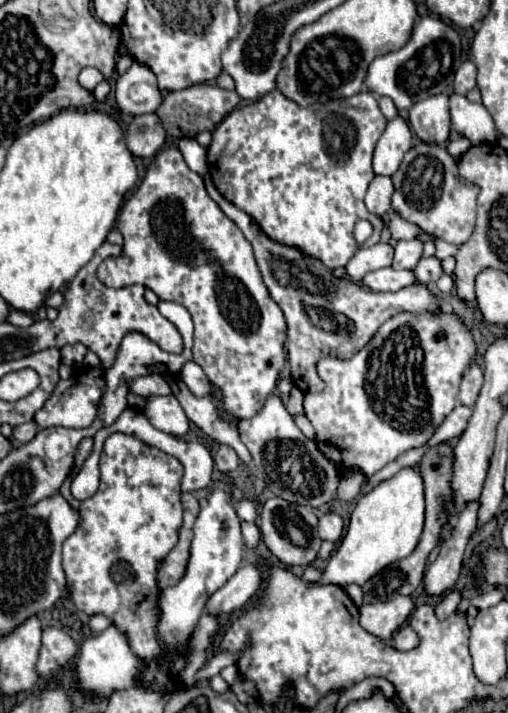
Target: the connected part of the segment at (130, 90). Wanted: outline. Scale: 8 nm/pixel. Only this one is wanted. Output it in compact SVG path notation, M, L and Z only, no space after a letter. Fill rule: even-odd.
M133 60L127 72L117 76L115 94L121 112L131 116L155 112L163 102L155 74L147 66L141 66L137 60Z

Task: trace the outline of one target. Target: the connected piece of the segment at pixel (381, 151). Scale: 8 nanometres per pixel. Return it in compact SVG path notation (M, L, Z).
M401 116L389 120L385 132L381 134L375 146L375 156L373 156L375 174L385 174L385 176L395 174L409 148L411 148L411 130L407 122Z

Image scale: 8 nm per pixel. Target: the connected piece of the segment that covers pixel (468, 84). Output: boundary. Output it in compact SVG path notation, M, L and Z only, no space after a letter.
M465 60L454 74L454 92L457 94L467 94L469 90L475 88L475 76L477 76L477 68L471 60Z

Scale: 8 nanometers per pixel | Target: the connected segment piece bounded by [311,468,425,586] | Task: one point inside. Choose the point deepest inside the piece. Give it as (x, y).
(387, 522)

